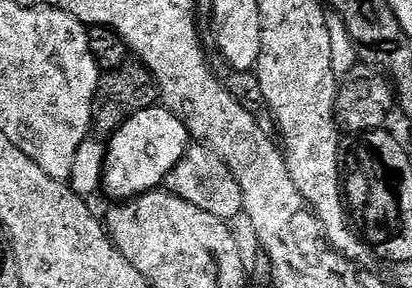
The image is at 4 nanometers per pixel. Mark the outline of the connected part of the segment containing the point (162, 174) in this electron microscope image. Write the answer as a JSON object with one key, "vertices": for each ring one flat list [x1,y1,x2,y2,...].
{"vertices":[[156,107,137,111,106,142,107,162,103,172,102,192,122,203,142,193,158,190,166,182,169,171,185,156,189,148,189,134,185,123,168,109]]}

